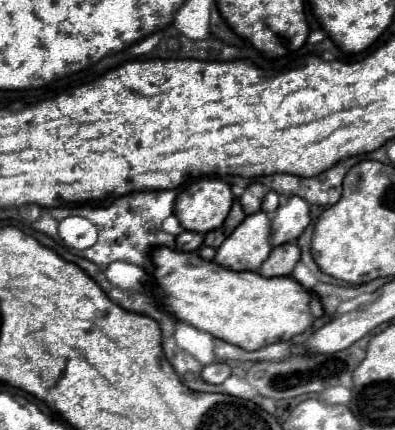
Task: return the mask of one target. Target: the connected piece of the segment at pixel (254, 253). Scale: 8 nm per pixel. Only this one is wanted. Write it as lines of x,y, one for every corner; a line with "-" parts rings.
263,210
247,216
243,224
239,224
239,228
235,228
235,232
217,248
215,264
237,272
259,270
271,252
269,228
269,216

